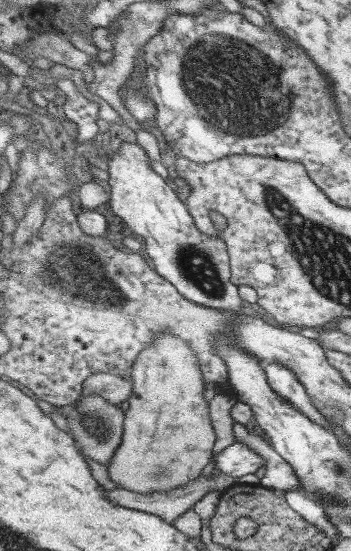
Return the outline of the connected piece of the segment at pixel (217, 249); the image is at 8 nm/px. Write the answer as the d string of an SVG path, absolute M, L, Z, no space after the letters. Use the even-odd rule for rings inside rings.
M124 141L109 159L108 167L112 210L135 235L142 236L156 272L194 303L245 315L241 308L246 304L232 280L230 254L225 241L201 232L193 215L189 214L188 206L173 192L171 184L151 168L147 150L139 144Z

